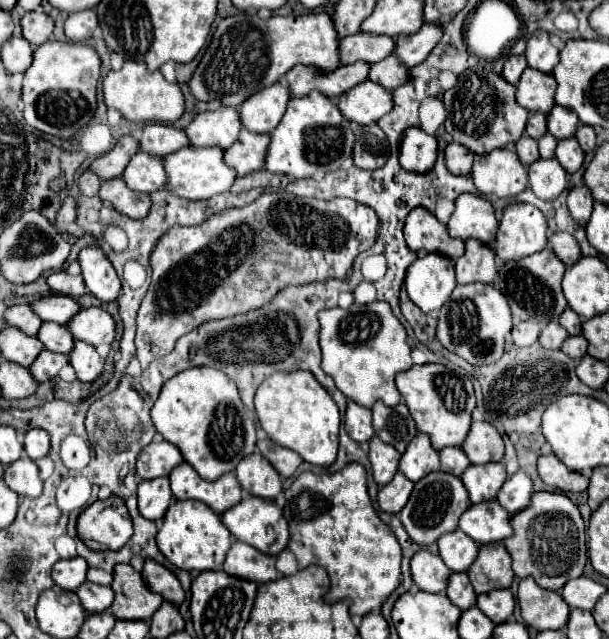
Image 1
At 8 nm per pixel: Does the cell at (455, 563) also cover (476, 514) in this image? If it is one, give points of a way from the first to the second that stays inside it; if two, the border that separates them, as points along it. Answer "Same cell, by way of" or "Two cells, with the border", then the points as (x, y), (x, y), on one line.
Two cells, with the border (458, 528), (463, 533), (465, 533), (465, 535), (471, 537), (471, 539), (475, 541), (477, 546)

